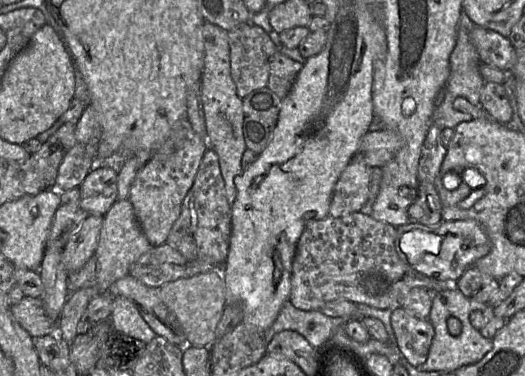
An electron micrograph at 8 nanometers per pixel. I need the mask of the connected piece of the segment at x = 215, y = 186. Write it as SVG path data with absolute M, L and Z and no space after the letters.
M210 147L205 151L194 182L184 197L181 212L173 224L166 243L188 260L204 260L223 265L231 234L231 206L226 198L225 184L217 153Z

